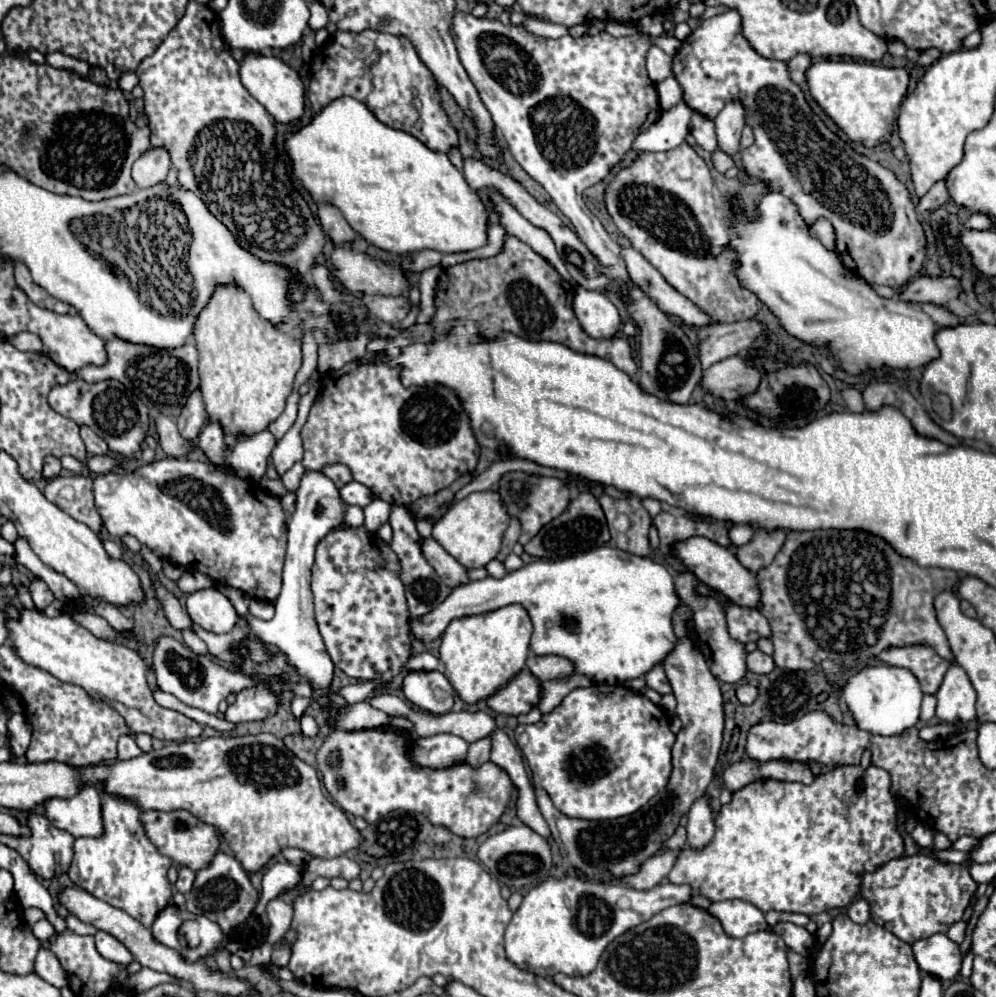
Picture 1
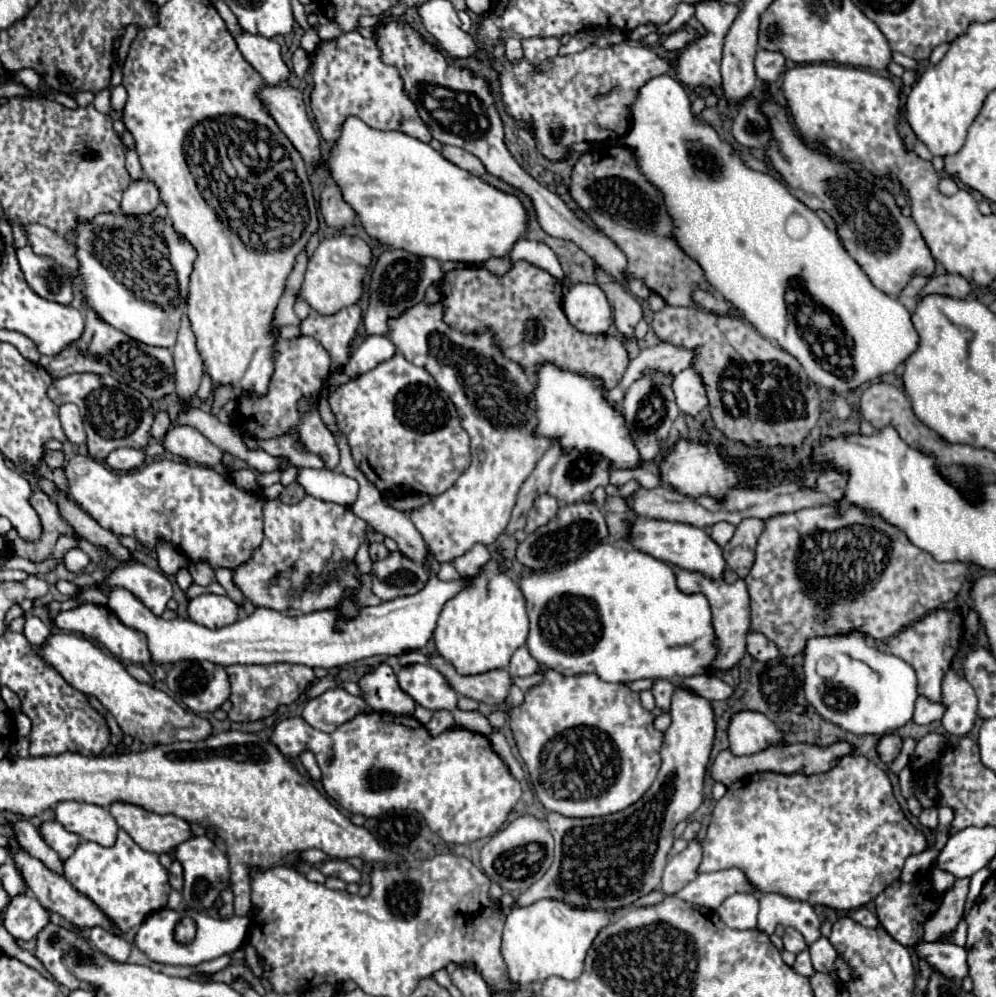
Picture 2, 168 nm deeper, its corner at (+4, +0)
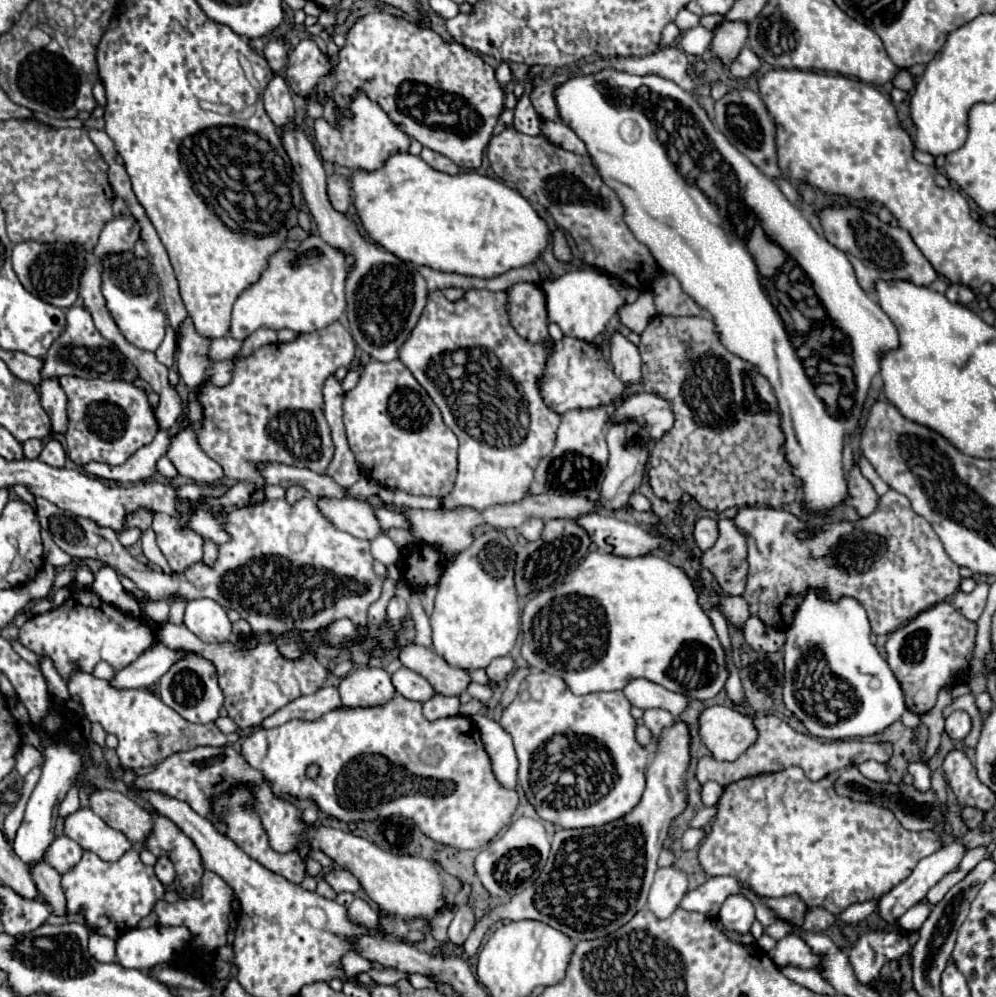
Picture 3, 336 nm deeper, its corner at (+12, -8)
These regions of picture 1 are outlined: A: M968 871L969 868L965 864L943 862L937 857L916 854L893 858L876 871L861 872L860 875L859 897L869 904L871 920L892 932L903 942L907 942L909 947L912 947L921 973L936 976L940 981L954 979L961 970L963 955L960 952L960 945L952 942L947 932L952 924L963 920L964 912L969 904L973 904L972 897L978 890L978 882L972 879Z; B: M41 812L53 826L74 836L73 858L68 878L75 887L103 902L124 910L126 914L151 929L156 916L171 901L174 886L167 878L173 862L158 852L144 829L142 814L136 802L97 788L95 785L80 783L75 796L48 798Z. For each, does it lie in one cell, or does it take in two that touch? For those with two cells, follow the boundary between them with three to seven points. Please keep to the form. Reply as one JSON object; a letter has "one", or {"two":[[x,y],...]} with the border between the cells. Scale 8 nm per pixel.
{"A":{"two":[[946,934],[940,932],[933,933],[928,937],[915,939],[909,944]]},"B":{"two":[[100,788],[103,829],[98,835],[75,838]]}}

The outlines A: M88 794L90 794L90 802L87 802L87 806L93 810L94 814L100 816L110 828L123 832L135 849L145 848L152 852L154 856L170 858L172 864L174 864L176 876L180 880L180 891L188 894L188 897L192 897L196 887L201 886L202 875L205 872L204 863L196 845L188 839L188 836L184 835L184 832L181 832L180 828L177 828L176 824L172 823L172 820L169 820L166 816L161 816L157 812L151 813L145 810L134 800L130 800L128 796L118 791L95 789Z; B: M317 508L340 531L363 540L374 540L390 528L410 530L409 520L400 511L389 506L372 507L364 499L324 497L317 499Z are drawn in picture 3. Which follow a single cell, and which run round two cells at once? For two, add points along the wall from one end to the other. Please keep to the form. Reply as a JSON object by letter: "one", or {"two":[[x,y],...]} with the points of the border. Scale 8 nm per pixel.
{"A":{"two":[[152,813],[152,829],[144,841],[144,847]]},"B":{"two":[[375,507],[375,516],[379,521],[379,526],[384,531]]}}

